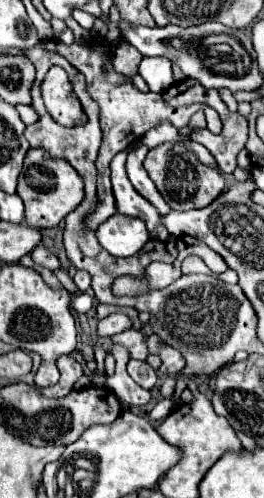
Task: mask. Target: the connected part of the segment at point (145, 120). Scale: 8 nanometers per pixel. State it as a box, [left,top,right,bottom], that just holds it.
[45,40,221,232]

